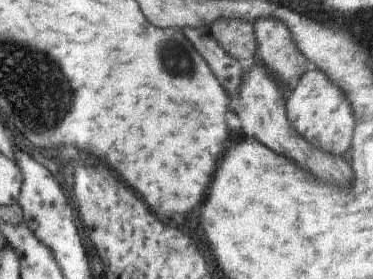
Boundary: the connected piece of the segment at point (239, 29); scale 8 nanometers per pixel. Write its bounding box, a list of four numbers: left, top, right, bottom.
[210,18,257,59]

